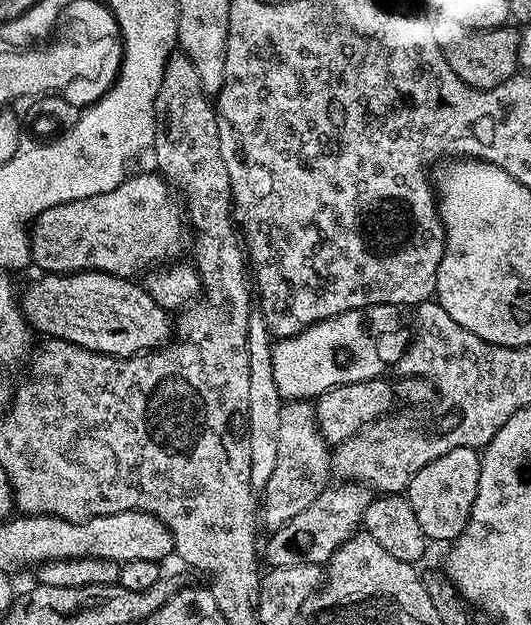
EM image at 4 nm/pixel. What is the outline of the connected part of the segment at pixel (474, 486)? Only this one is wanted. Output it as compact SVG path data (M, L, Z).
M461 447L444 453L444 457L436 457L436 461L424 465L424 469L412 477L404 494L410 500L412 513L416 513L416 521L420 521L420 529L424 529L427 540L434 542L435 539L446 545L460 538L478 496L481 464L479 452L475 448Z

